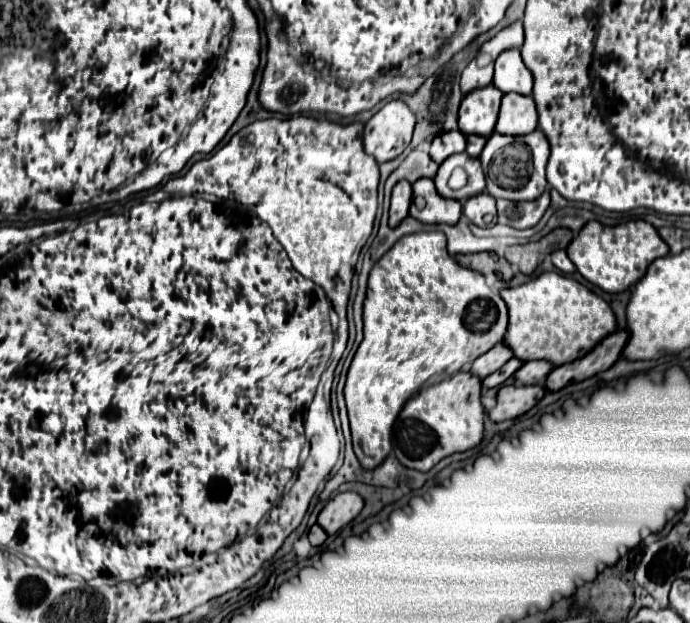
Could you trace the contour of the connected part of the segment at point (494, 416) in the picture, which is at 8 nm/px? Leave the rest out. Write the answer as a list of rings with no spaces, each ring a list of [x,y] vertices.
[[[503,385],[497,393],[497,405],[487,413],[491,421],[507,421],[527,413],[541,397],[545,389],[539,385],[523,387],[523,385]]]

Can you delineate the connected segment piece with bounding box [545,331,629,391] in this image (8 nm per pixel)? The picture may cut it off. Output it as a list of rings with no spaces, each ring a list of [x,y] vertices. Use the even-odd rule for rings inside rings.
[[[615,331],[601,343],[597,343],[583,359],[575,359],[575,363],[565,363],[559,365],[547,375],[545,379],[545,389],[547,391],[559,391],[569,383],[575,381],[585,381],[605,369],[609,369],[621,355],[623,345],[627,343],[627,331]]]

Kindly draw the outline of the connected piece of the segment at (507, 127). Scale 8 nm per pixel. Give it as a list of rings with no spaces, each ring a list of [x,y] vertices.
[[[505,93],[495,133],[501,135],[527,135],[537,127],[537,111],[533,97],[519,93]]]

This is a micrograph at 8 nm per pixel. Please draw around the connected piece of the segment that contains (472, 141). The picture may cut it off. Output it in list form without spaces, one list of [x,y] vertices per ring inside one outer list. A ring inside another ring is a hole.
[[[471,135],[471,137],[467,137],[467,153],[471,155],[471,157],[479,157],[479,153],[483,151],[483,147],[485,147],[485,143],[487,143],[487,139],[483,139],[481,135]]]

